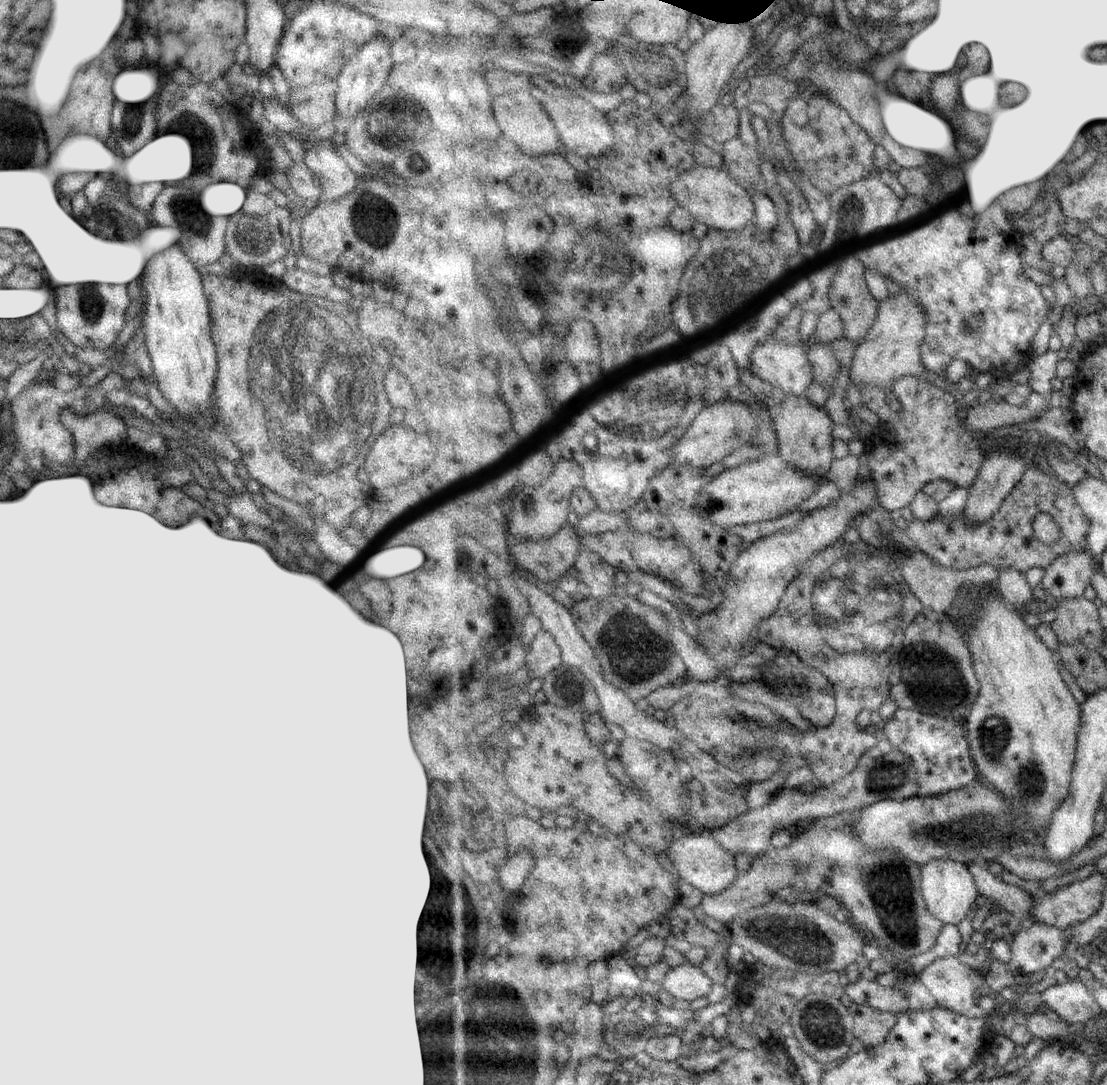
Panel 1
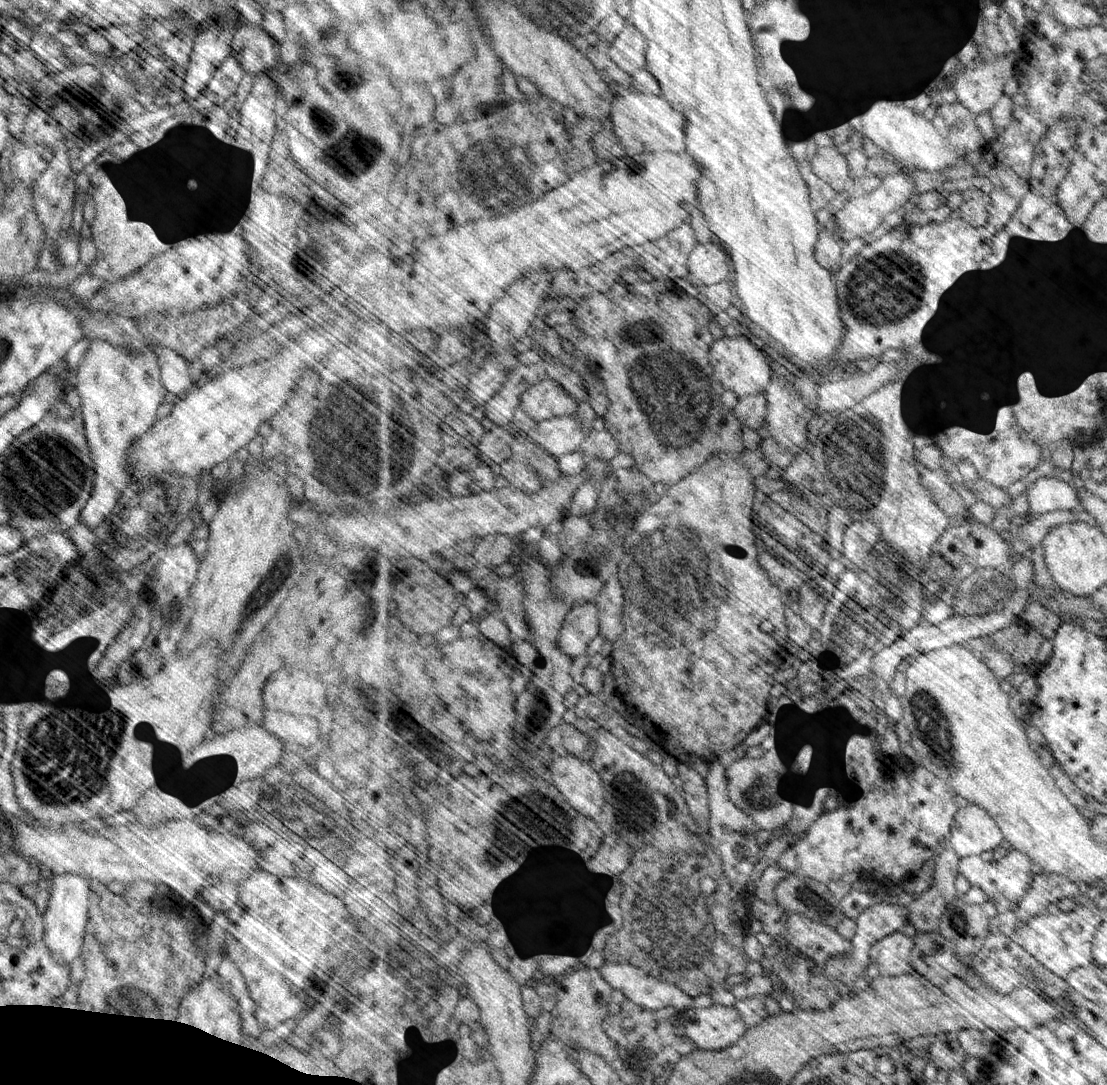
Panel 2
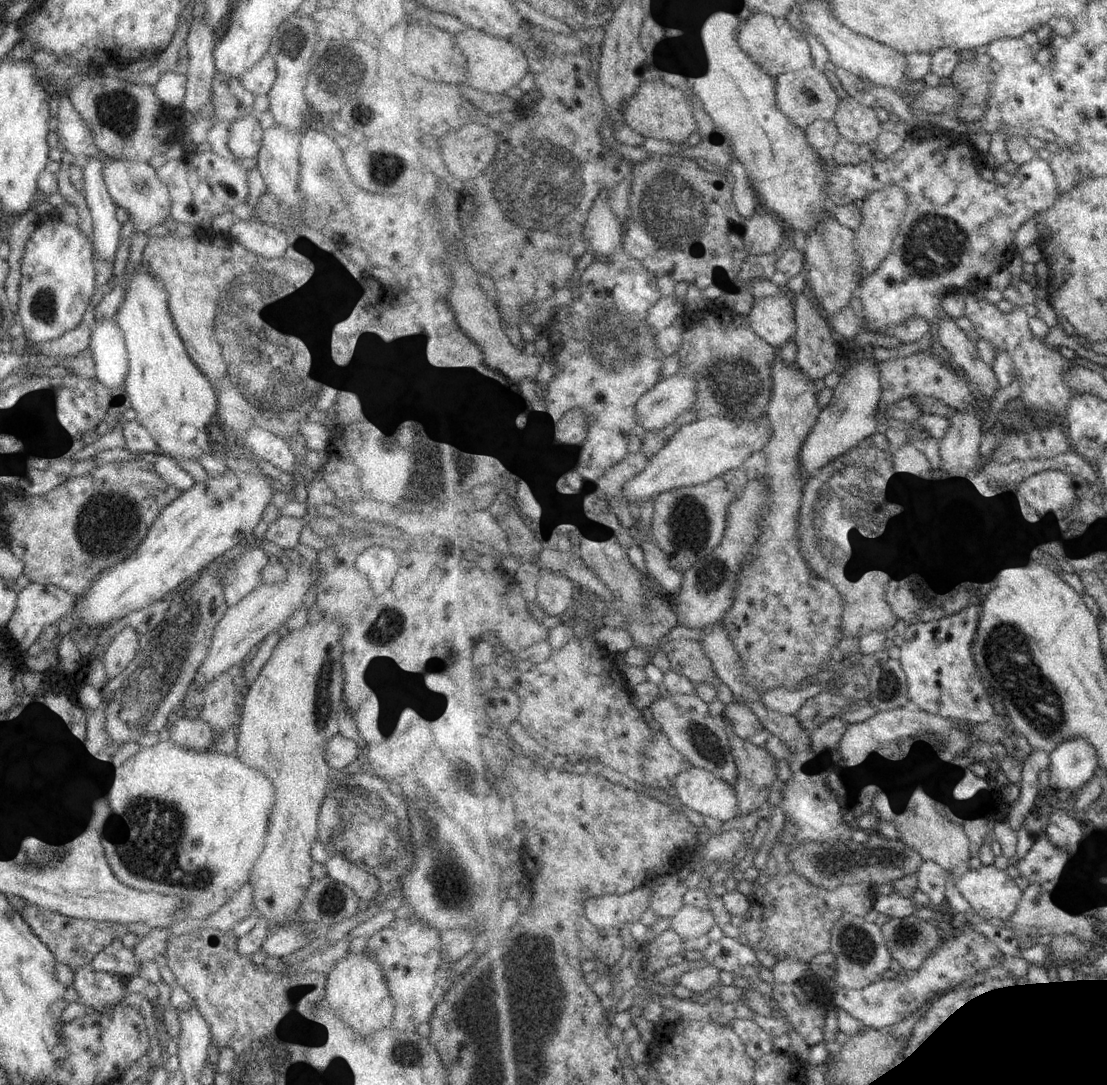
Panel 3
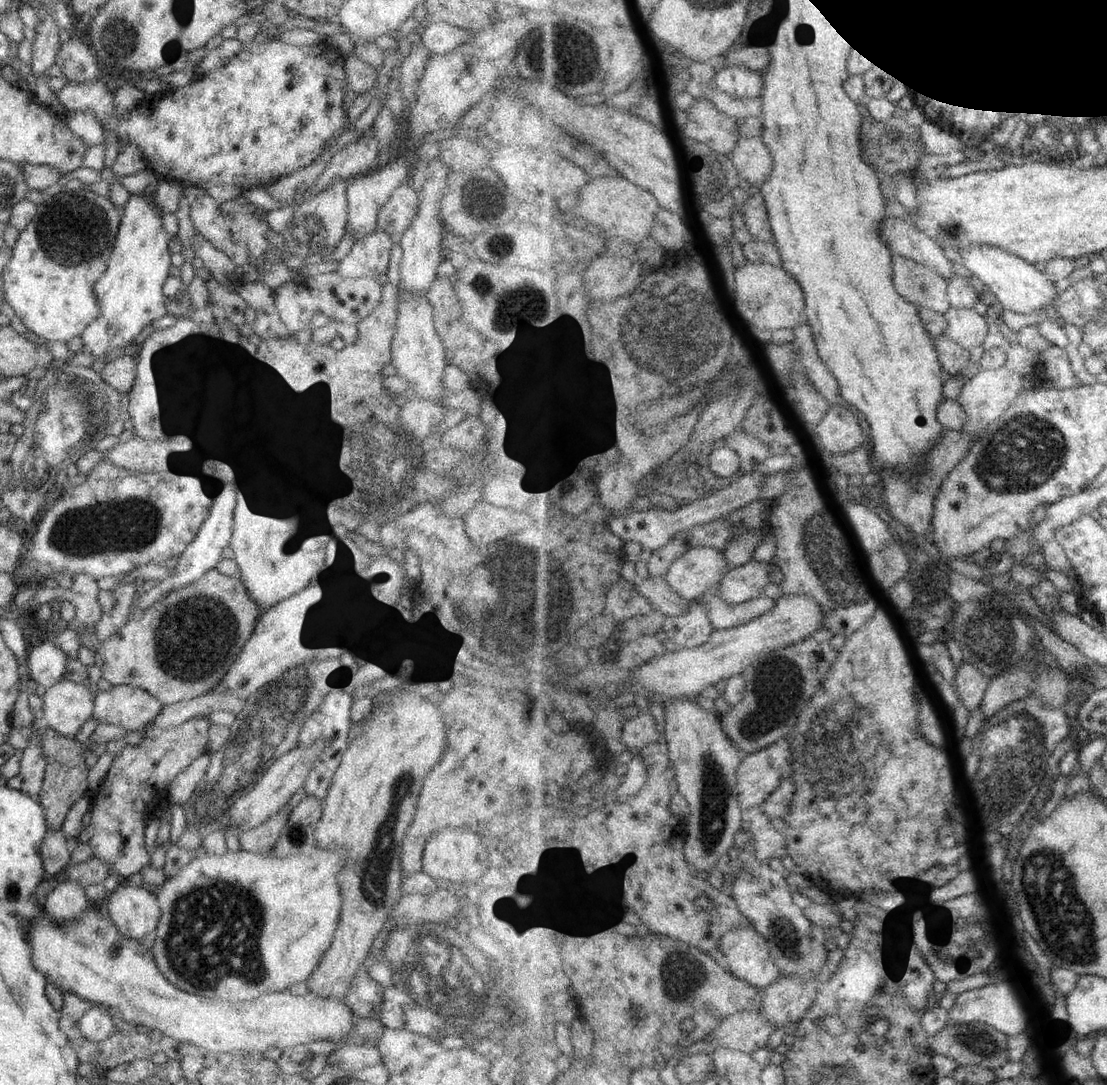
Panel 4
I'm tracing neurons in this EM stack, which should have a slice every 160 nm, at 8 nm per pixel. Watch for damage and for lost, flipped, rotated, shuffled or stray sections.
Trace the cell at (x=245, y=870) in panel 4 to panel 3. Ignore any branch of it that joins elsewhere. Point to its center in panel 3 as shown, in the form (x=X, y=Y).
(x=189, y=824)

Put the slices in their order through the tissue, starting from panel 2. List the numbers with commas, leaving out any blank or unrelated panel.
2, 4, 3, 1

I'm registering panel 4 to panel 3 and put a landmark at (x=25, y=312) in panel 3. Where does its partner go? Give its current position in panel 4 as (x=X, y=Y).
(x=133, y=413)

